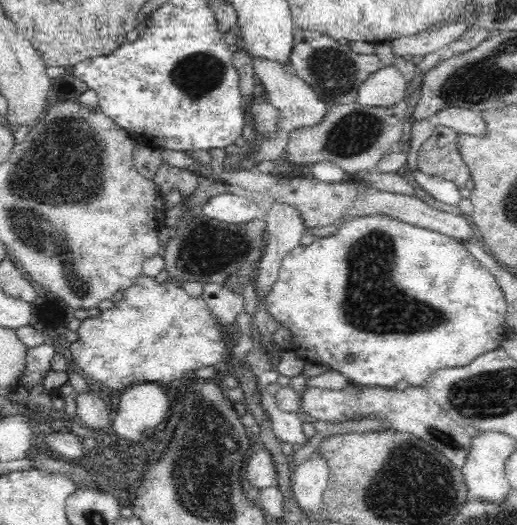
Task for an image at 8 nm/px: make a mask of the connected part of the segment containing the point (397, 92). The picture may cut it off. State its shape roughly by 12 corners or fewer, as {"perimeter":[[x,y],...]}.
{"perimeter":[[394,64],[376,69],[357,90],[362,106],[404,99],[406,78]]}

